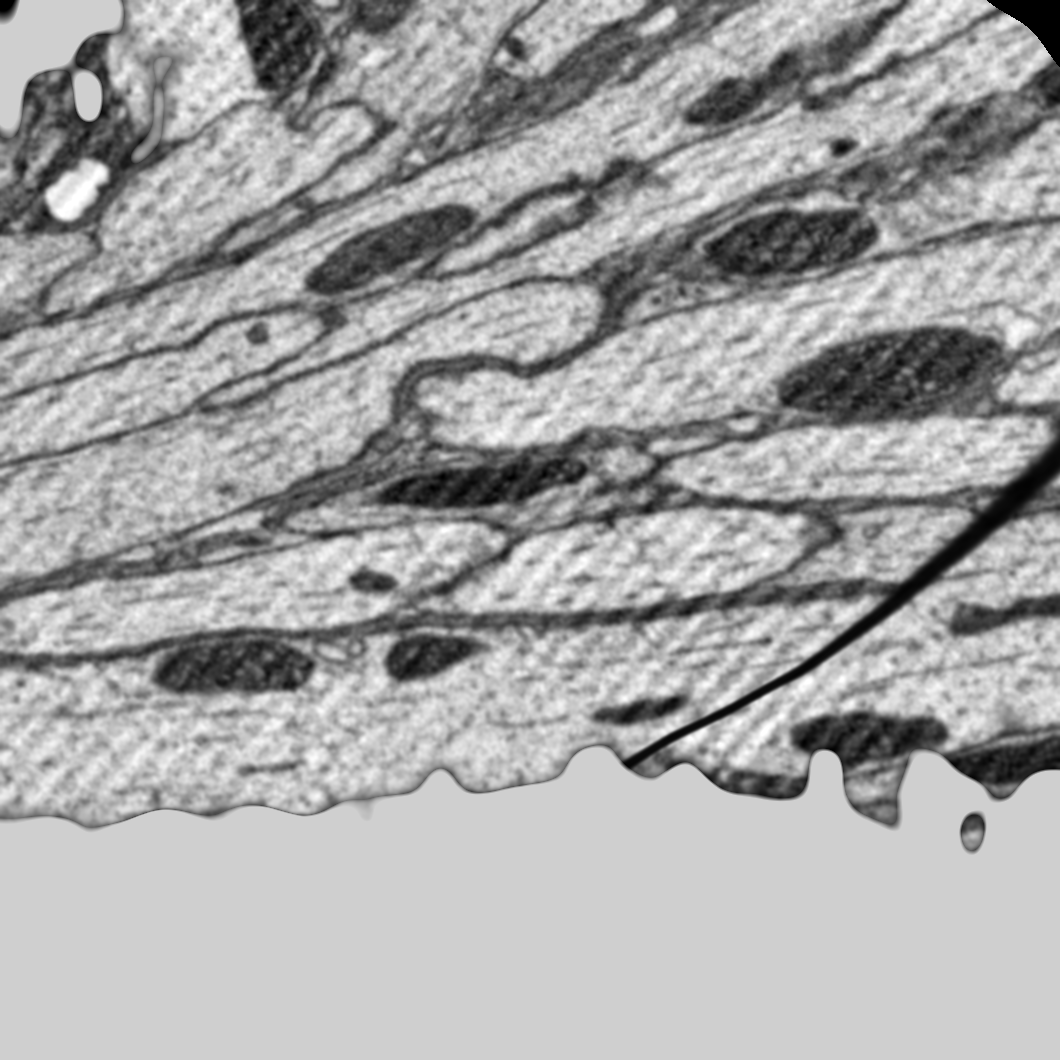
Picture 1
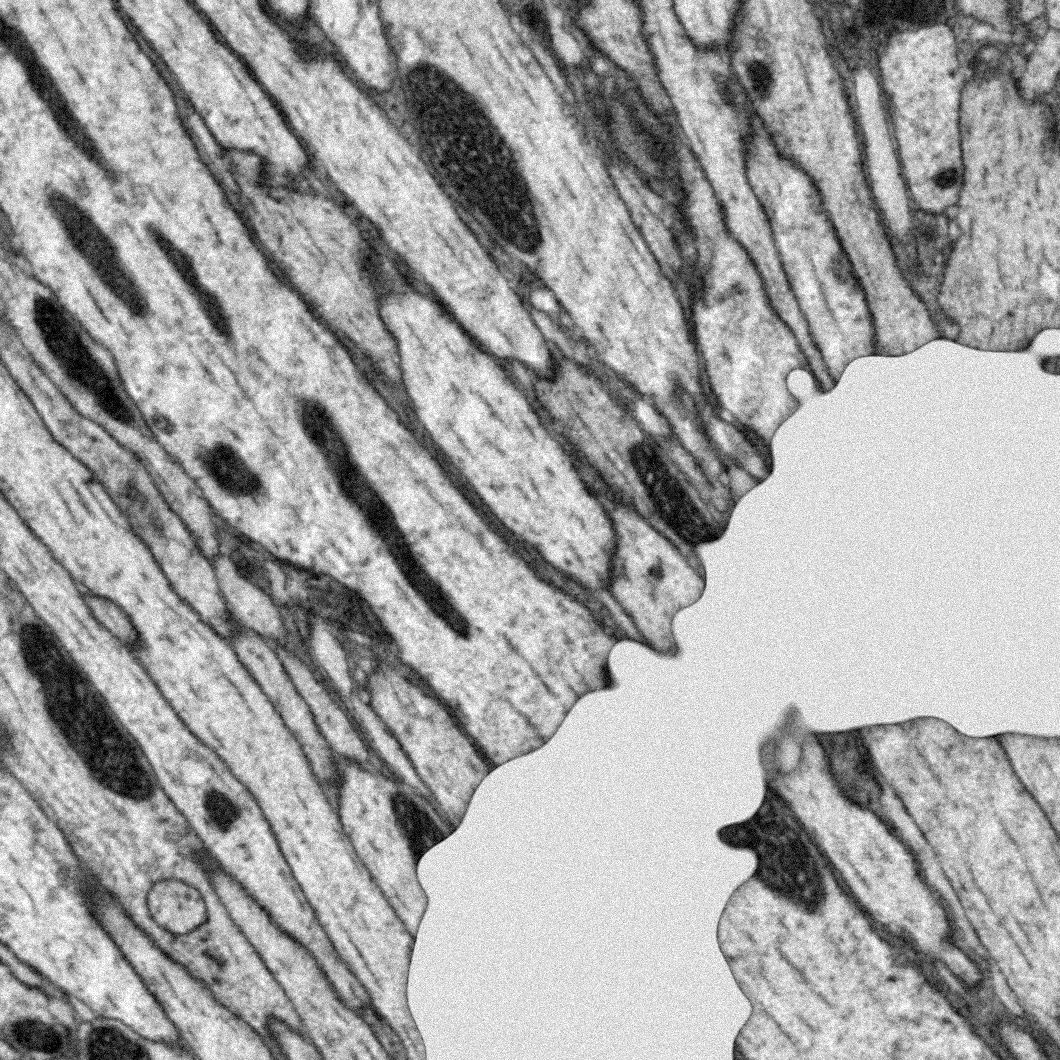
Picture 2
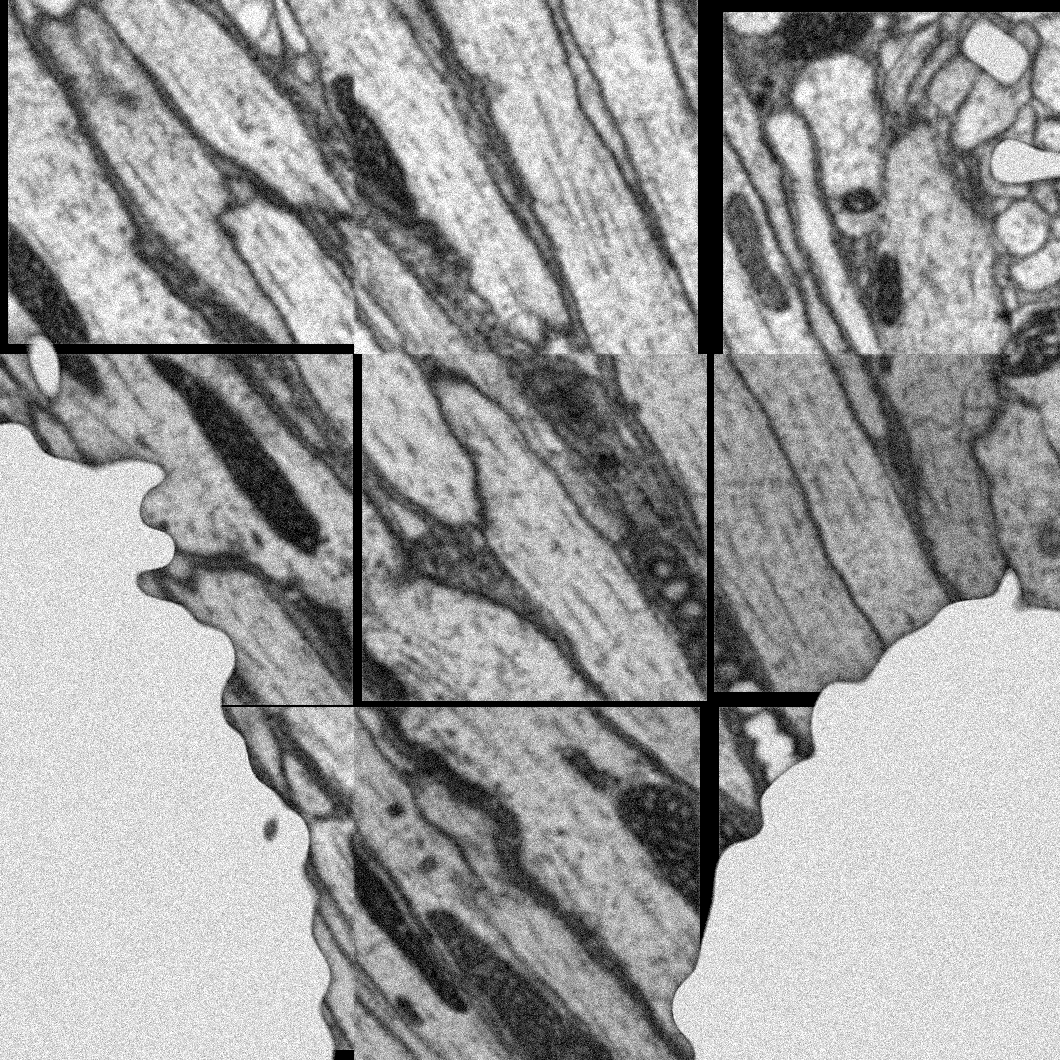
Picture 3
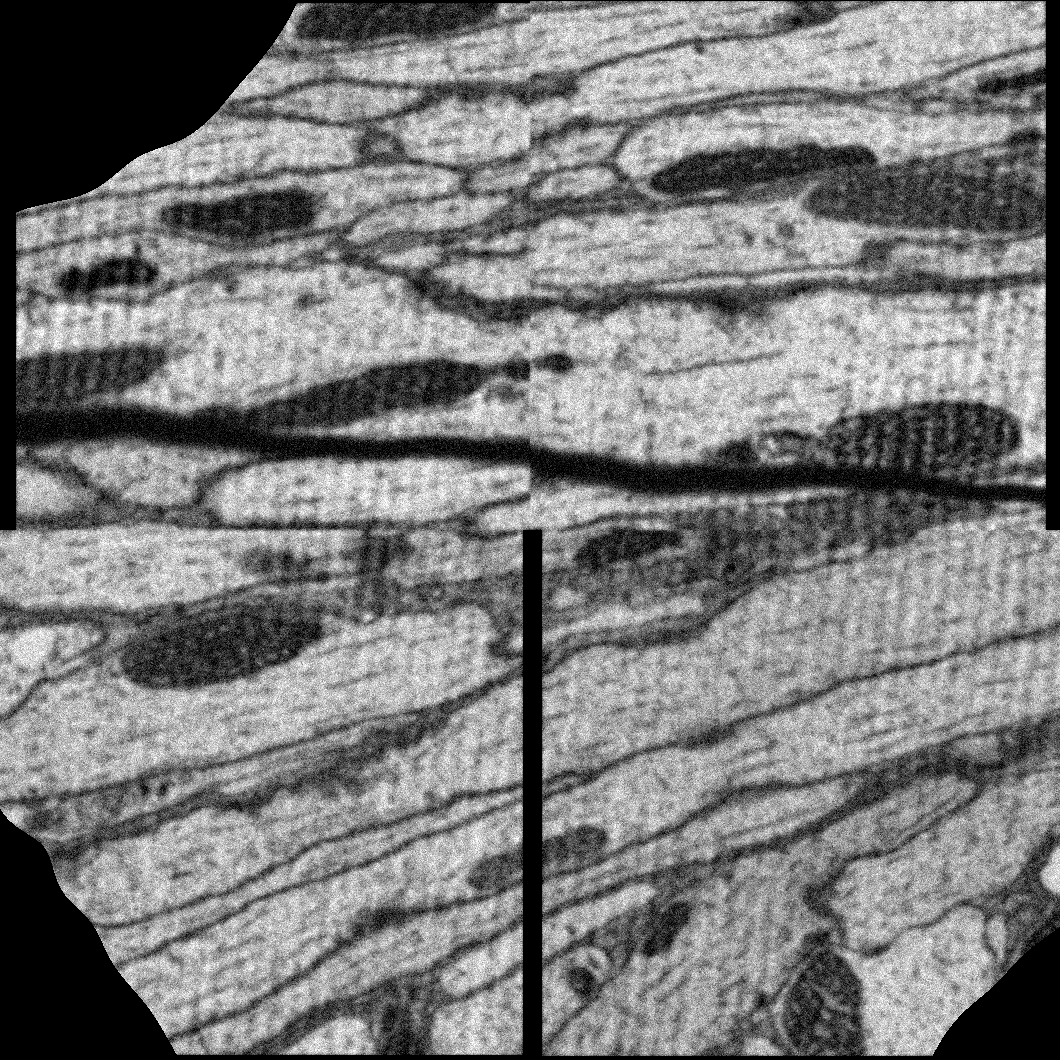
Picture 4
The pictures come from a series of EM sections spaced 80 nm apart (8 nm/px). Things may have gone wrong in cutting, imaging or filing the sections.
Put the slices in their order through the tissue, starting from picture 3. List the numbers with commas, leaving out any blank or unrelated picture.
3, 4, 2, 1

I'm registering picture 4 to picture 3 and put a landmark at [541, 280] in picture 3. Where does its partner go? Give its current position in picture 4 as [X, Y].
[426, 690]

